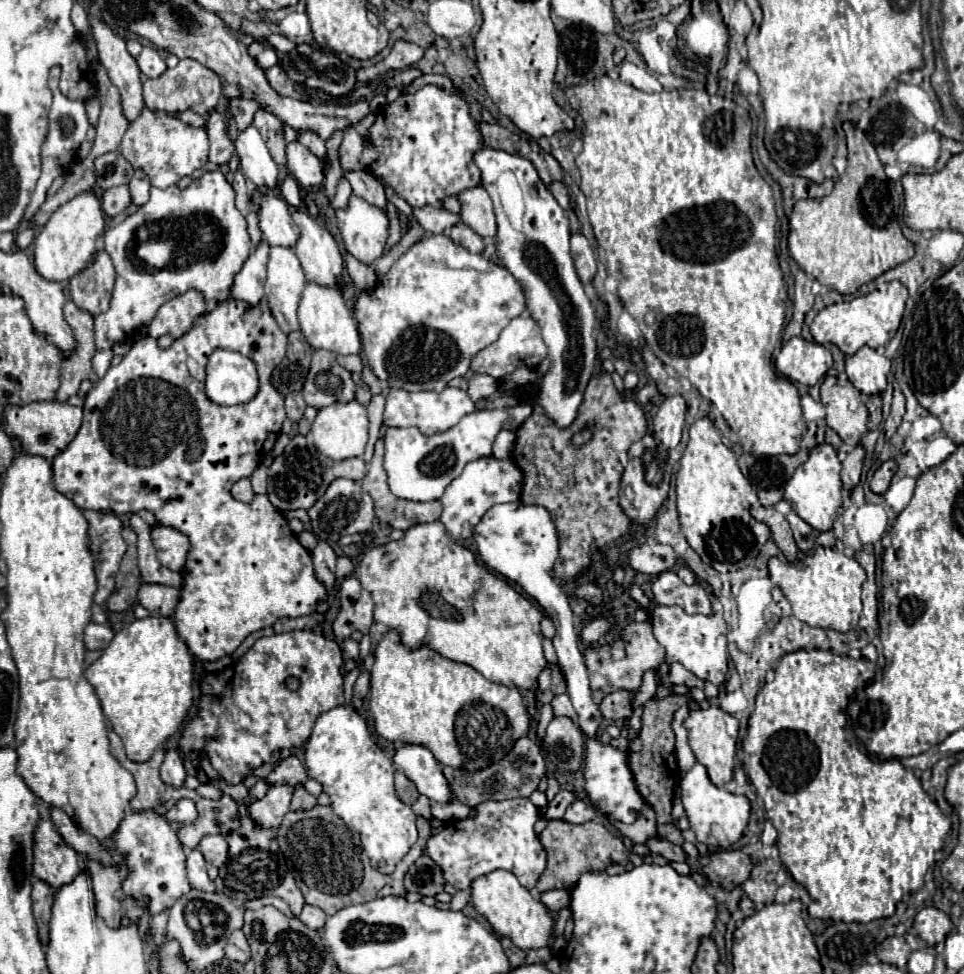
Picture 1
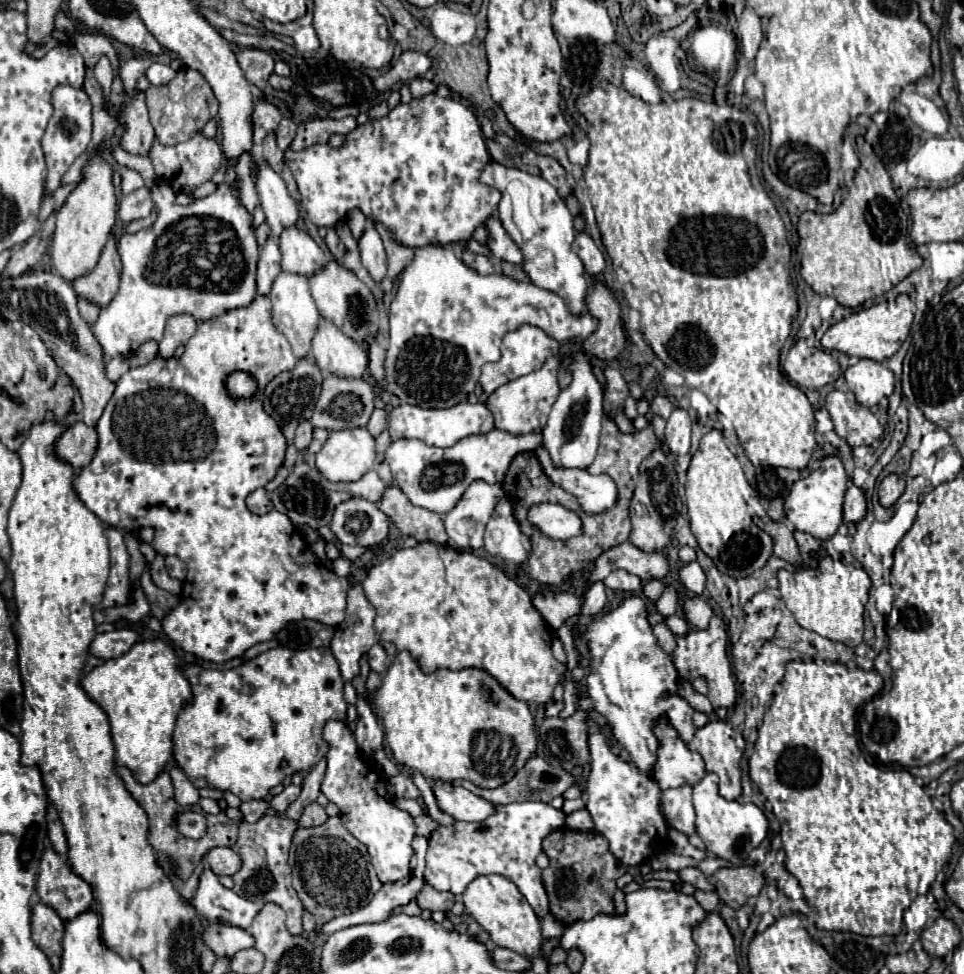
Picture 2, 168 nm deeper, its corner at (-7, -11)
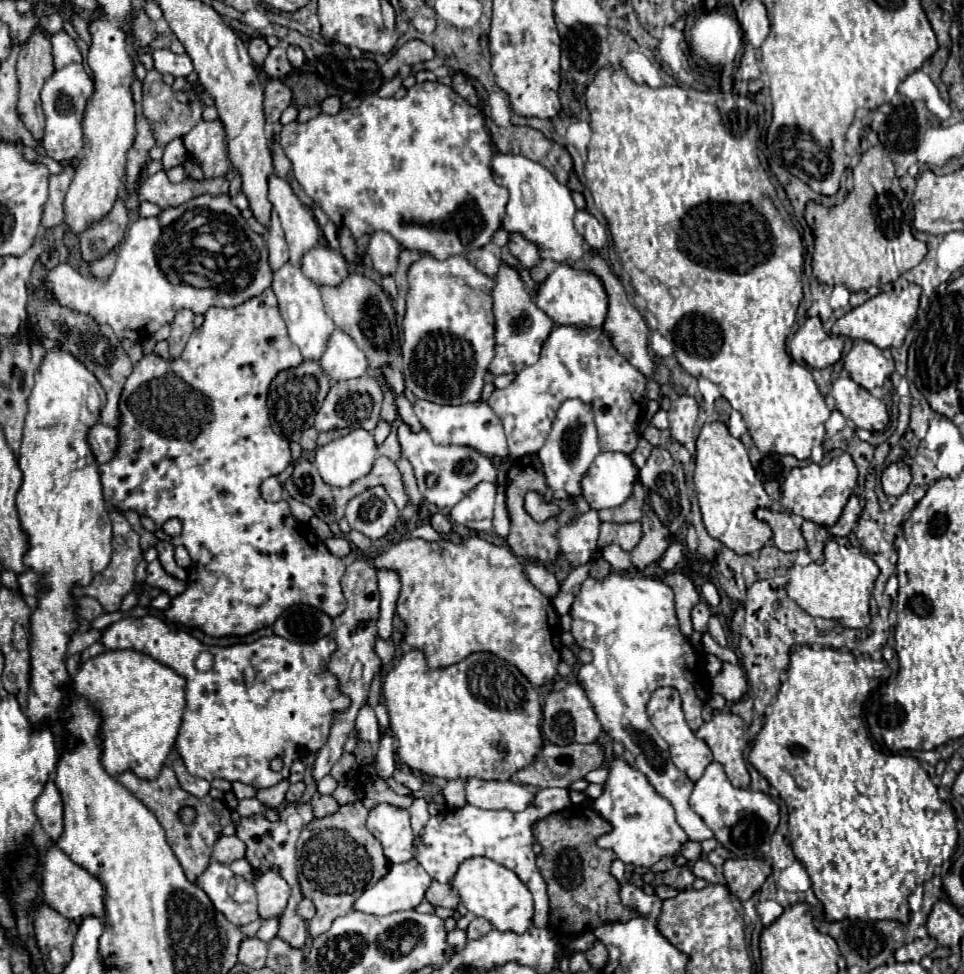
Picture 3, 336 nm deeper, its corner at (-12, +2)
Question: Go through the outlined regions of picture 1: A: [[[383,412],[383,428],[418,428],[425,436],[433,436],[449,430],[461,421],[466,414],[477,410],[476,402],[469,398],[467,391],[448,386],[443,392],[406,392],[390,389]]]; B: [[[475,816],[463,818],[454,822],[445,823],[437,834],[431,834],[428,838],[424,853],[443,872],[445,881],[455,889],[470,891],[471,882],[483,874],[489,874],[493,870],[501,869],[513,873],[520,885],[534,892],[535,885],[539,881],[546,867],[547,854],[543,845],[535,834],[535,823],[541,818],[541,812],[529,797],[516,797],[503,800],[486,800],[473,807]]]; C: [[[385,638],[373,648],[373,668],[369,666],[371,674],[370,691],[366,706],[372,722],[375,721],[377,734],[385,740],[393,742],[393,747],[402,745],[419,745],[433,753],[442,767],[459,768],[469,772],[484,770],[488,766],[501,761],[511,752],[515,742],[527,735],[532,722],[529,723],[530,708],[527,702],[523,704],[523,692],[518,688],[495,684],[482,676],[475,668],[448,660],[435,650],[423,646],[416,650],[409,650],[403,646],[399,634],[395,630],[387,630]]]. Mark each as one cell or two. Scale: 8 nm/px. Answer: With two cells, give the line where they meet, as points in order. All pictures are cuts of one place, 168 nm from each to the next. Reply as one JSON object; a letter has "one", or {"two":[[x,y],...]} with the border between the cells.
{"A":"one","B":"one","C":"one"}

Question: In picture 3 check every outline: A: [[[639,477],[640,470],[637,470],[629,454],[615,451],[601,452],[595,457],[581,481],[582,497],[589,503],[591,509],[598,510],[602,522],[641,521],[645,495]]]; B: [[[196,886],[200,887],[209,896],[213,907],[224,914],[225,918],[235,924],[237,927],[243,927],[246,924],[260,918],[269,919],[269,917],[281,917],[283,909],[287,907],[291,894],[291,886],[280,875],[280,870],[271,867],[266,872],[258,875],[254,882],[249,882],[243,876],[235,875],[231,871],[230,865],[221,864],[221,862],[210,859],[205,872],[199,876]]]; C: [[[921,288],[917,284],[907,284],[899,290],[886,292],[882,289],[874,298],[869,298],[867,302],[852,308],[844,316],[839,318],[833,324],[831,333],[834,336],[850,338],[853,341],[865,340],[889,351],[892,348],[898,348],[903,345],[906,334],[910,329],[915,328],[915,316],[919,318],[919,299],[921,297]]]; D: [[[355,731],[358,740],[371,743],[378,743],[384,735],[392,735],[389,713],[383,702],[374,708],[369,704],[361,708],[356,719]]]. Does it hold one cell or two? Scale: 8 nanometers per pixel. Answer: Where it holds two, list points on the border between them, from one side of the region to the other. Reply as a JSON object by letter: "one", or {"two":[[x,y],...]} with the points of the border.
{"A":{"two":[[638,479],[633,483],[629,497],[620,505],[598,510]]},"B":{"two":[[254,882],[254,890],[257,896],[257,913],[260,916]]},"C":"one","D":{"two":[[374,708],[377,722],[380,736]]}}

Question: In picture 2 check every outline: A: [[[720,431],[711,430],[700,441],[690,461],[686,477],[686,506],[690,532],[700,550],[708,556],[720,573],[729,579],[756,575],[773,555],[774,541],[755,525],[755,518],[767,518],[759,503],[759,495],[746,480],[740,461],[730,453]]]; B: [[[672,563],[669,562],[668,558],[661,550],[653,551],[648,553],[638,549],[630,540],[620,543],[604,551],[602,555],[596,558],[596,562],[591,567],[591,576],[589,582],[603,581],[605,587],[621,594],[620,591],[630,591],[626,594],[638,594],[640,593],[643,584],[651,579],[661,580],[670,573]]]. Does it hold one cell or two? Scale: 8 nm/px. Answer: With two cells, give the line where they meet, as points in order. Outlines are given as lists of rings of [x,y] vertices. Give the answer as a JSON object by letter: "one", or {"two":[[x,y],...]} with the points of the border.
{"A":"one","B":{"two":[[603,580],[612,570],[621,568],[635,574],[643,583]]}}

